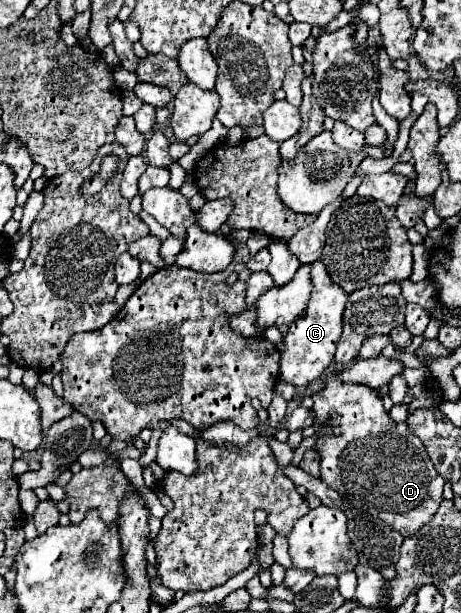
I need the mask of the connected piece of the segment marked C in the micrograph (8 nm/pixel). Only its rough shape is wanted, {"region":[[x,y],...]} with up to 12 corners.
{"region":[[312,263],[304,315],[280,347],[280,379],[312,385],[330,365],[348,295]]}

